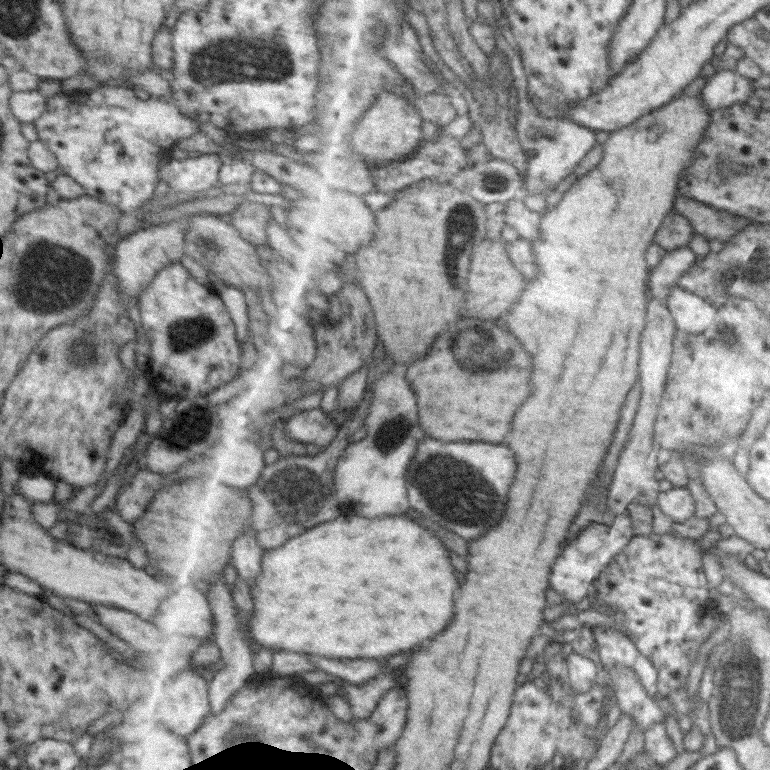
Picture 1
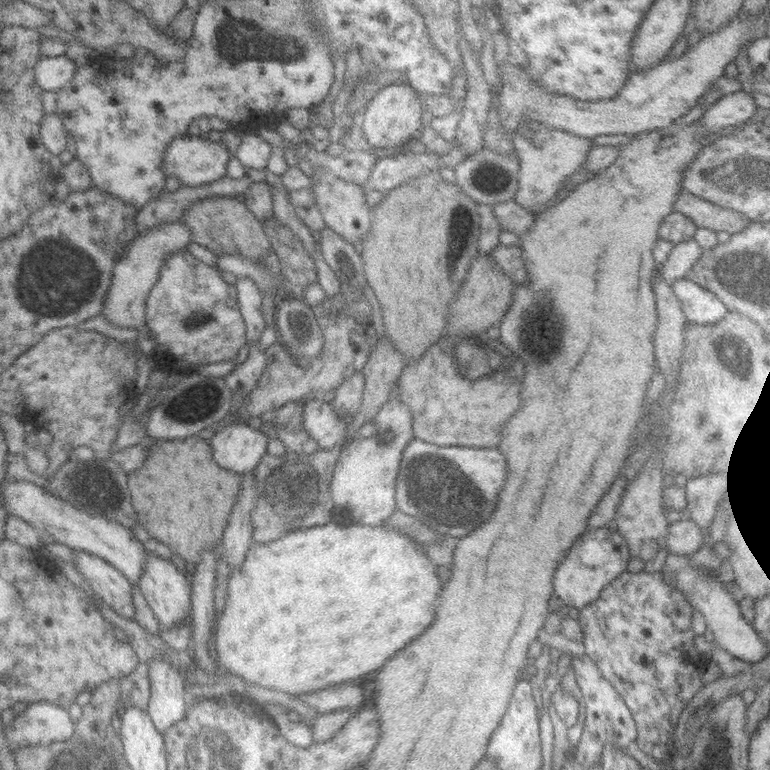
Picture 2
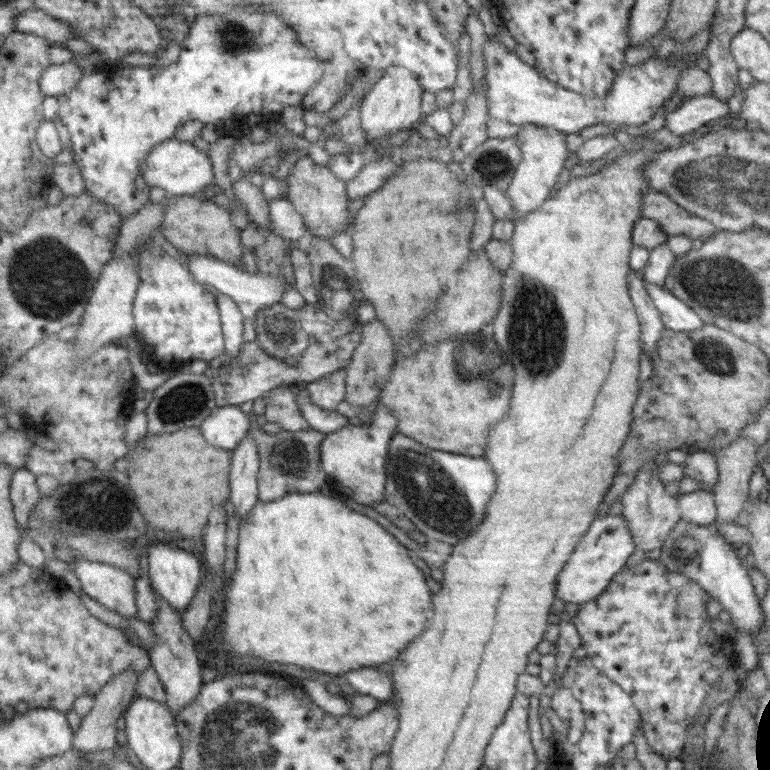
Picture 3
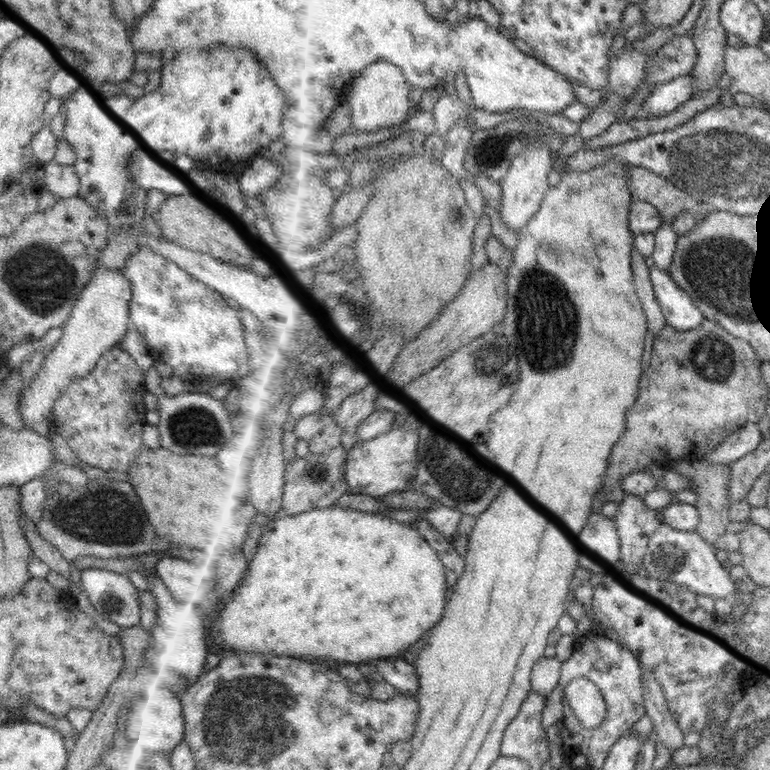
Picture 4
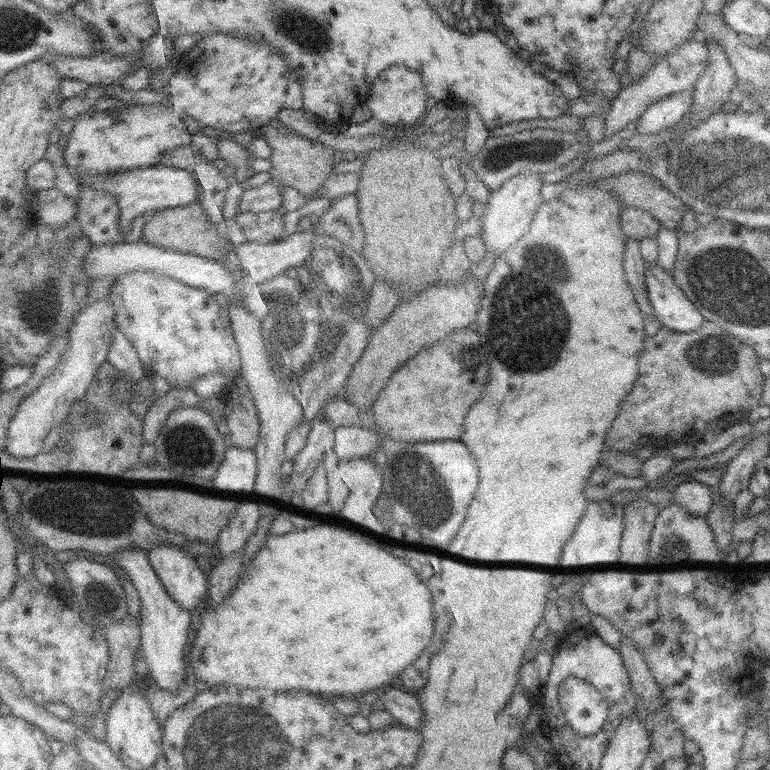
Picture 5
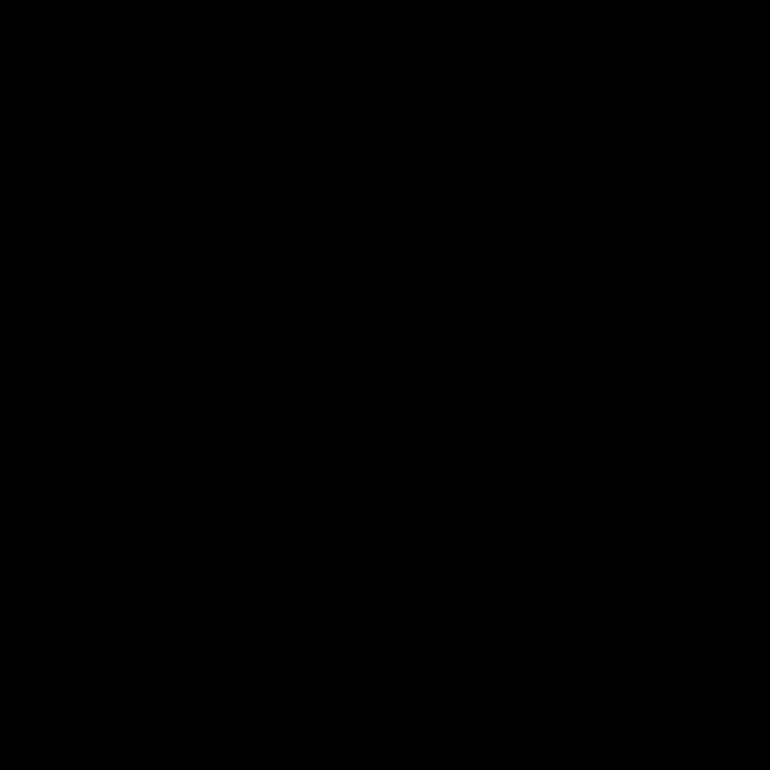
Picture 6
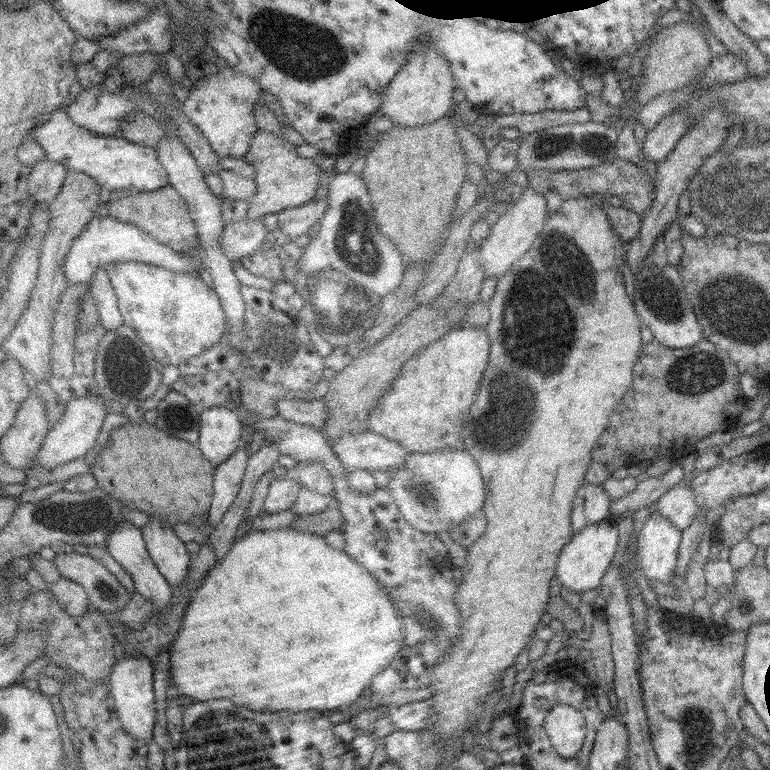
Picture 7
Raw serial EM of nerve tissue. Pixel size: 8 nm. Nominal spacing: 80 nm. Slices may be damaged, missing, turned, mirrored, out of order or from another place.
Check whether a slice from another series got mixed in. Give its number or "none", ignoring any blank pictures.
none

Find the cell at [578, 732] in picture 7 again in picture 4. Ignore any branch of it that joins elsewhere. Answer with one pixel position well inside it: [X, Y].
[584, 699]

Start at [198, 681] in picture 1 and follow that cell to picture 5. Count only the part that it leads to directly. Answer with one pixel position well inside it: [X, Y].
[166, 626]

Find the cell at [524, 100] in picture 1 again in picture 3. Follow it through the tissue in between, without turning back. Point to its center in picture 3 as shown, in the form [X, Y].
[542, 149]

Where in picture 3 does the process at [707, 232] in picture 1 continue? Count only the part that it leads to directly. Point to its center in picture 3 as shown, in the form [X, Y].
[655, 206]

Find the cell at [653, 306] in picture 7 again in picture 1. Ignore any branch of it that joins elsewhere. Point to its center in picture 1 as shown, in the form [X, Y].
[690, 314]

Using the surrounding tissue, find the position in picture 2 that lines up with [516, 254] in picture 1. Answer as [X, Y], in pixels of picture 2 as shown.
[516, 260]

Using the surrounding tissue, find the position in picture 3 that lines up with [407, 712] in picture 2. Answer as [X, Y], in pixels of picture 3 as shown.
[416, 711]

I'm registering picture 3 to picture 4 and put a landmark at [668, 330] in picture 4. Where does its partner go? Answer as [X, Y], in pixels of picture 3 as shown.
[665, 332]

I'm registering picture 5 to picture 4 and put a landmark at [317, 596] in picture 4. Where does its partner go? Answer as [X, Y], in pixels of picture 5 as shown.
[310, 621]

